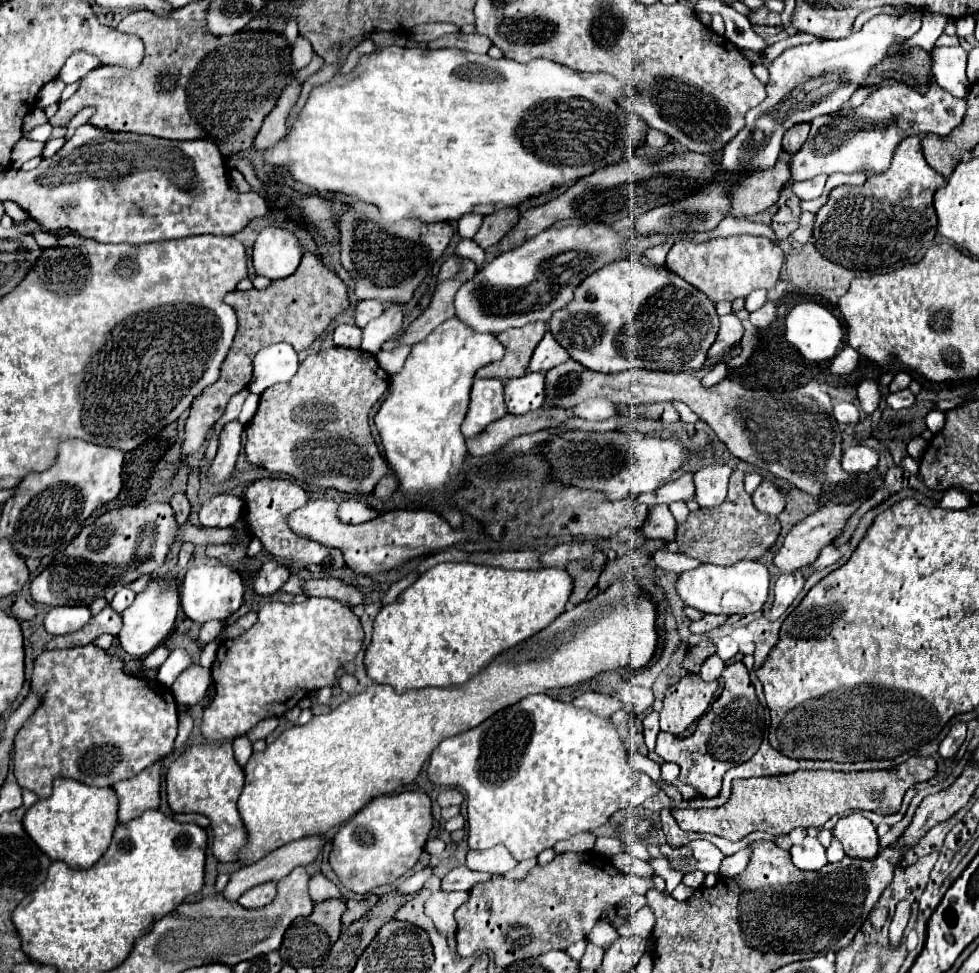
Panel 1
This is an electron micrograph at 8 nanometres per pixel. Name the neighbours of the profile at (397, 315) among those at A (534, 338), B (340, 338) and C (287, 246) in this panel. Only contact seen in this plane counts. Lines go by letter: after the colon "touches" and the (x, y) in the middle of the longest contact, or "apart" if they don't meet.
A: apart
B: touches (360, 337)
C: apart

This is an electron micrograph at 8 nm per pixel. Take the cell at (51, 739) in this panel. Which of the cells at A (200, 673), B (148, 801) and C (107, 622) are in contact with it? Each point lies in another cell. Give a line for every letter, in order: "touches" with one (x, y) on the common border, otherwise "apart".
A: touches (173, 695)
B: touches (139, 772)
C: touches (69, 647)

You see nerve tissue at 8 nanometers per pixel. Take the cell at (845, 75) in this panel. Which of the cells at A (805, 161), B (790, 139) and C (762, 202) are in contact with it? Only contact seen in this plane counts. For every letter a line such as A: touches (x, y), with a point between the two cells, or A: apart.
A: touches (830, 113)
B: touches (790, 128)
C: touches (758, 168)

